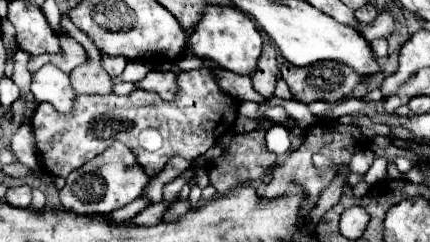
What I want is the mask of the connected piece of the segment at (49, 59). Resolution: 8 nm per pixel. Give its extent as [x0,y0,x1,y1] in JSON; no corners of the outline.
[29,36,87,74]

